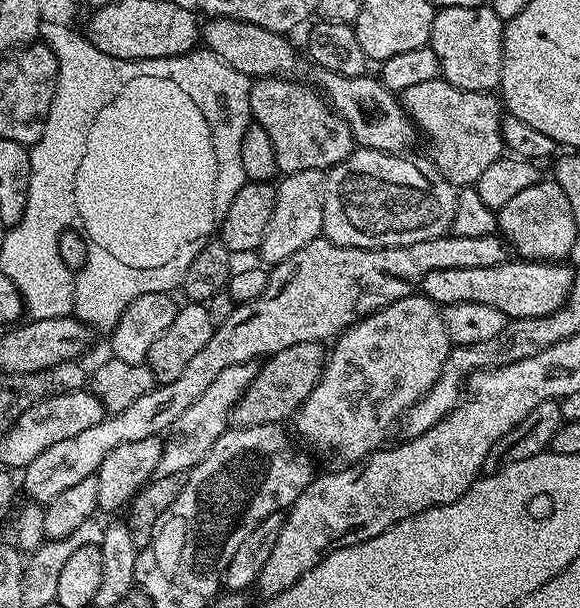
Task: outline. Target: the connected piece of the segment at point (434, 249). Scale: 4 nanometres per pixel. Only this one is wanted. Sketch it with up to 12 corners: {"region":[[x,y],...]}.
{"region":[[500,234],[303,245],[180,377],[43,449],[34,504],[164,436],[223,373],[332,340],[434,269],[506,262]]}

